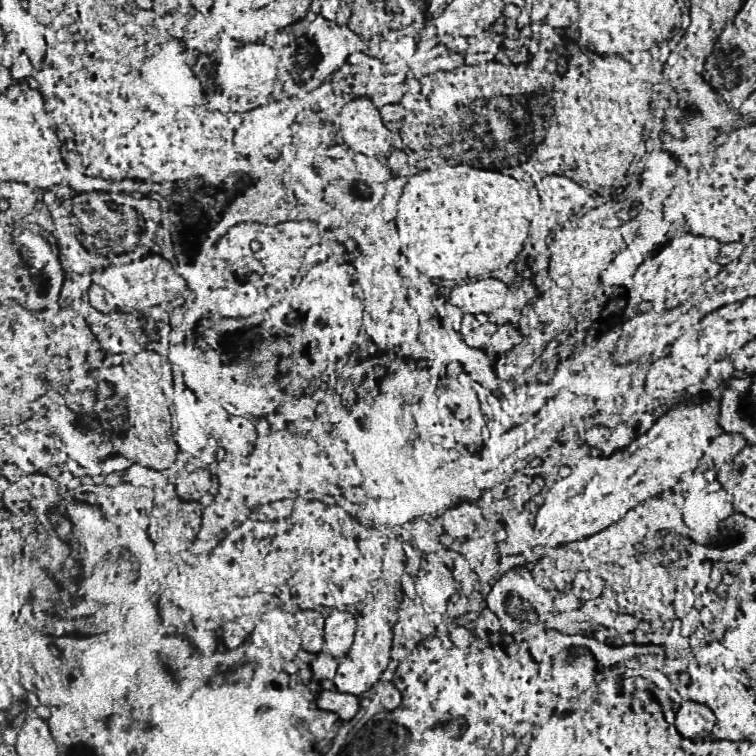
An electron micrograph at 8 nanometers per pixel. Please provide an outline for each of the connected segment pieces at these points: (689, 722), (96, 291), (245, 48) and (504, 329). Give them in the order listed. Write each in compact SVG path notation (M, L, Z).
M683 700L679 704L675 714L675 726L687 740L699 742L709 738L713 732L713 724L715 716L707 706L693 700Z
M91 286L89 292L87 292L87 296L89 296L91 306L97 308L99 312L103 312L103 314L111 314L111 312L115 312L113 296L111 296L109 292L105 292L101 286Z
M243 42L235 48L233 56L223 62L217 68L217 80L223 90L223 96L227 98L231 110L245 112L251 110L263 102L269 100L275 76L277 76L277 64L279 64L279 52L263 42Z
M501 324L501 326L495 330L495 334L491 336L491 346L493 346L499 354L509 352L509 350L521 346L523 342L525 342L525 334L519 332L519 330L517 330L515 326L511 326L511 324Z

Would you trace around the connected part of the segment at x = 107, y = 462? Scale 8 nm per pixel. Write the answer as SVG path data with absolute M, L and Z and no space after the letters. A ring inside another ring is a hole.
M115 454L115 456L109 456L109 458L105 458L103 462L101 462L101 474L111 474L111 472L125 472L127 468L129 468L129 460L127 458L123 458L123 456L119 456L119 454Z

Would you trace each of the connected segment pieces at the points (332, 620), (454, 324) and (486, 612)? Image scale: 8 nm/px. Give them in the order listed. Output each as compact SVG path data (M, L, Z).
M333 610L325 620L323 652L343 658L351 650L351 640L357 628L357 616L347 610Z
M449 302L443 304L443 308L441 308L441 312L439 312L439 318L441 318L443 326L453 328L453 330L461 330L463 316L465 316L465 312L459 310L459 308L455 308L455 306L451 306Z
M483 608L479 618L475 620L475 634L485 634L485 632L499 632L501 630L501 624L499 624L499 618L489 610L489 608Z

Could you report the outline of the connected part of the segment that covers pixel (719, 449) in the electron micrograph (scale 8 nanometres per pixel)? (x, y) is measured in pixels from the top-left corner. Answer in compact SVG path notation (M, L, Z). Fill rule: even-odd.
M723 432L723 434L719 434L719 436L713 440L711 458L713 458L715 464L725 462L725 460L733 460L745 446L747 446L747 442L745 442L739 434Z

